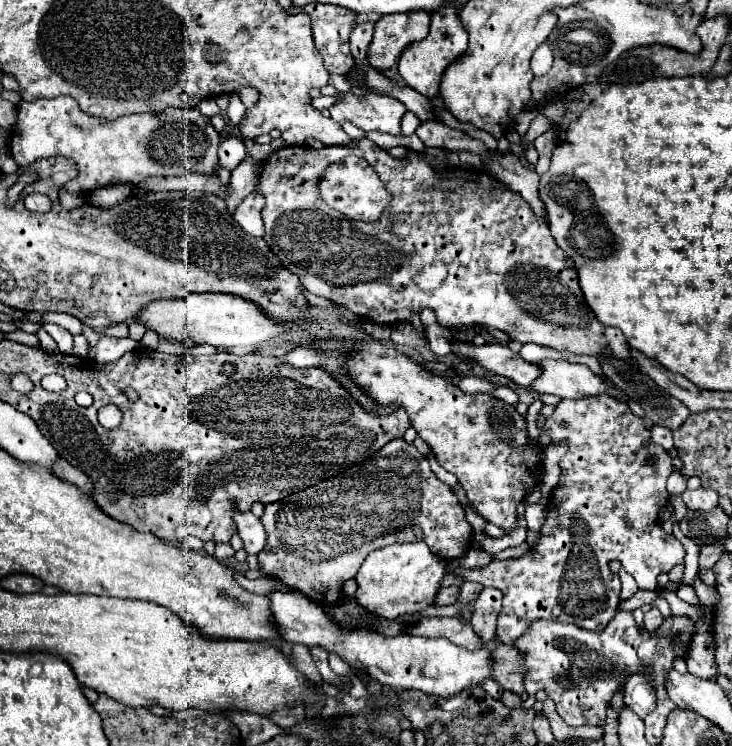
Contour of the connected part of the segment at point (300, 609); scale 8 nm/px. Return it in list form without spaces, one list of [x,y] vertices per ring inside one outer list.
[[[272,590],[268,594],[268,600],[270,600],[272,622],[276,626],[276,632],[282,636],[282,640],[302,642],[306,646],[322,646],[328,652],[336,652],[344,662],[360,666],[380,684],[386,684],[392,688],[412,688],[412,690],[446,698],[446,696],[460,694],[468,686],[480,686],[484,680],[492,678],[494,660],[488,648],[468,652],[452,644],[450,640],[440,640],[440,638],[428,640],[414,634],[384,638],[376,632],[372,634],[356,628],[346,634],[346,632],[340,632],[332,620],[326,618],[320,604],[316,604],[312,598],[304,594],[298,594],[298,592],[284,594],[284,592]]]

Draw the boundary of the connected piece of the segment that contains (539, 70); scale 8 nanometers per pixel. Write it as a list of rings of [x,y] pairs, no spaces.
[[[547,41],[542,43],[534,52],[530,67],[535,76],[542,76],[550,70],[554,60],[554,54]]]

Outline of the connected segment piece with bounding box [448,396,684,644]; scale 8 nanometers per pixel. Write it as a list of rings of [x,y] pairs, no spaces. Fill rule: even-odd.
[[[610,396],[560,400],[554,414],[546,418],[544,426],[548,428],[552,442],[568,440],[570,448],[560,462],[562,476],[548,502],[548,518],[540,530],[540,542],[520,558],[494,558],[484,568],[468,568],[460,564],[460,560],[448,562],[450,576],[464,582],[476,580],[482,586],[494,586],[504,594],[496,628],[496,636],[504,644],[516,642],[536,620],[576,624],[586,630],[606,626],[616,614],[620,602],[620,578],[610,572],[610,560],[620,560],[622,568],[636,578],[640,588],[646,590],[656,590],[658,574],[670,572],[672,566],[684,562],[684,546],[672,534],[664,534],[658,524],[658,512],[668,504],[666,478],[672,472],[672,458],[662,446],[652,442],[642,418],[634,416],[628,404],[612,400]],[[648,456],[656,458],[656,462],[646,464]]]

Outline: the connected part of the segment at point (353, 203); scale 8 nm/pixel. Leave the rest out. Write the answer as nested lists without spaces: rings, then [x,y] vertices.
[[[354,154],[328,166],[328,170],[324,170],[324,180],[320,180],[320,192],[330,208],[346,214],[352,220],[364,220],[364,222],[374,222],[376,218],[380,218],[382,210],[386,208],[390,200],[388,190],[376,176],[376,170],[370,164],[366,164],[364,158]]]

